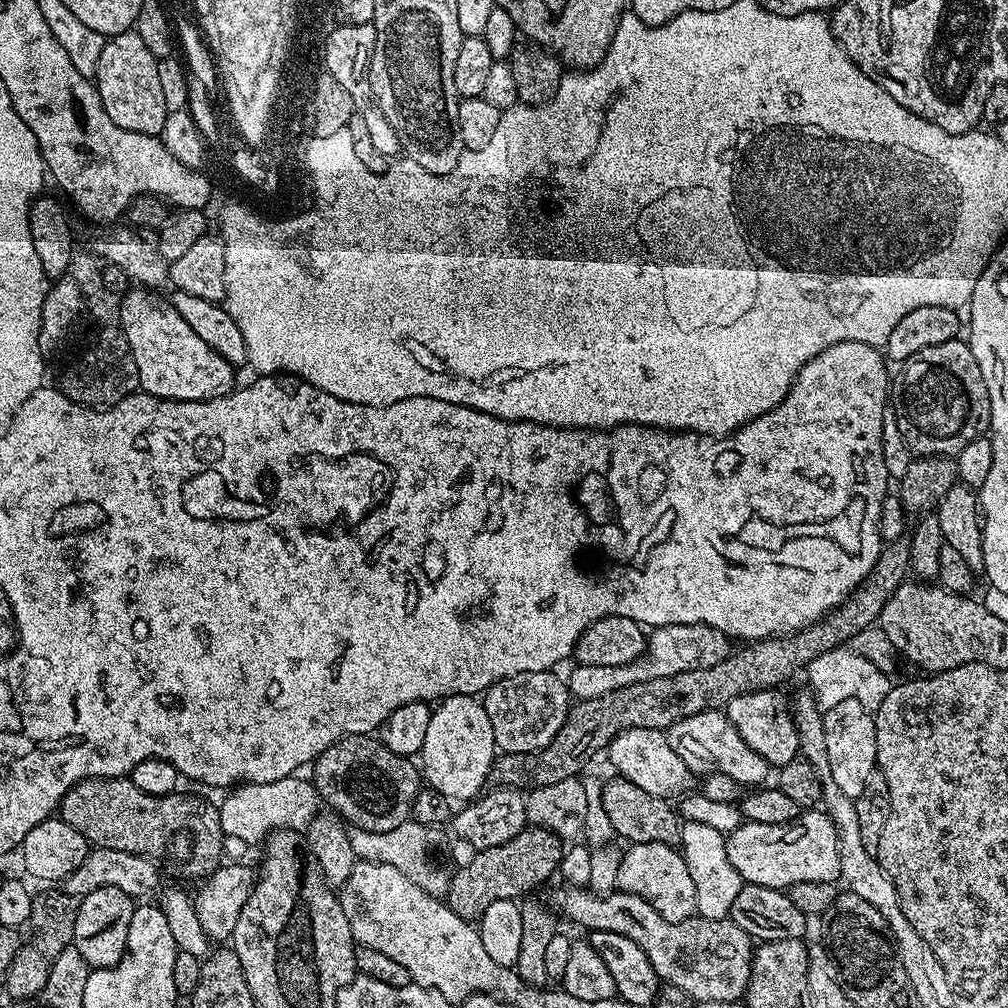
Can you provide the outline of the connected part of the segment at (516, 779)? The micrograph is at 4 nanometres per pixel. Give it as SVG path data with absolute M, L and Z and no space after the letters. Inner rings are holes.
M885 543L874 570L864 579L864 583L809 628L793 632L791 636L774 636L745 643L741 652L733 651L708 669L689 670L673 677L637 682L596 698L576 700L569 707L562 730L554 734L554 742L550 742L550 746L537 752L497 755L492 763L491 783L505 788L531 790L562 782L571 776L579 777L580 771L599 752L601 755L615 736L626 730L666 730L674 726L674 722L690 718L690 714L702 714L711 708L727 709L730 698L738 698L738 694L779 689L783 680L790 679L796 671L799 673L806 669L812 659L845 645L859 631L875 625L882 614L882 606L886 606L886 598L890 598L890 594L905 583L909 572L907 543Z

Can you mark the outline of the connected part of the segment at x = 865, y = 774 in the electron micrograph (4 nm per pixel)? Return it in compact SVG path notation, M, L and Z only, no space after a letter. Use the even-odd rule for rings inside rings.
M856 700L839 702L838 706L824 712L824 733L826 734L826 762L830 764L830 778L834 778L834 783L838 786L838 790L842 790L842 794L853 798L862 794L862 789L866 786L870 774L877 771L876 721L873 713Z

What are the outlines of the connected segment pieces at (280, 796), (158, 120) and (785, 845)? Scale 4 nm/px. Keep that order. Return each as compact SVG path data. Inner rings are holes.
M293 774L278 778L278 782L261 784L241 784L227 793L224 801L219 801L220 830L225 837L241 840L244 844L259 845L269 832L278 828L307 829L312 817L317 815L318 797L316 786L311 779Z
M129 30L105 39L94 83L114 126L122 126L122 130L130 130L134 134L160 135L162 126L166 126L169 110L158 79L158 57L146 50L146 42L138 38L136 31Z
M804 810L796 821L790 824L779 824L778 826L762 826L762 822L741 822L733 832L726 836L726 854L730 858L730 866L738 870L738 874L744 879L745 884L757 884L758 886L770 886L787 890L794 887L798 882L836 882L840 880L840 851L838 850L838 834L834 822L827 812L823 810Z

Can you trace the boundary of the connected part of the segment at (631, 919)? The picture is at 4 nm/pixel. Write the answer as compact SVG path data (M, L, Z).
M560 886L556 892L556 904L558 912L560 907L561 917L564 915L566 919L581 924L585 930L614 931L615 934L626 935L642 948L642 952L646 954L646 958L650 960L651 966L663 983L686 990L686 994L690 994L693 1001L701 1005L706 1002L726 1002L731 1005L739 996L741 999L747 993L748 983L752 977L754 941L746 934L746 930L742 930L742 926L738 926L732 920L727 918L715 920L695 915L682 922L670 922L662 918L662 914L658 914L658 910L654 910L654 906L650 906L650 902L646 902L641 896L619 890L612 891L608 896L602 896L589 887Z

